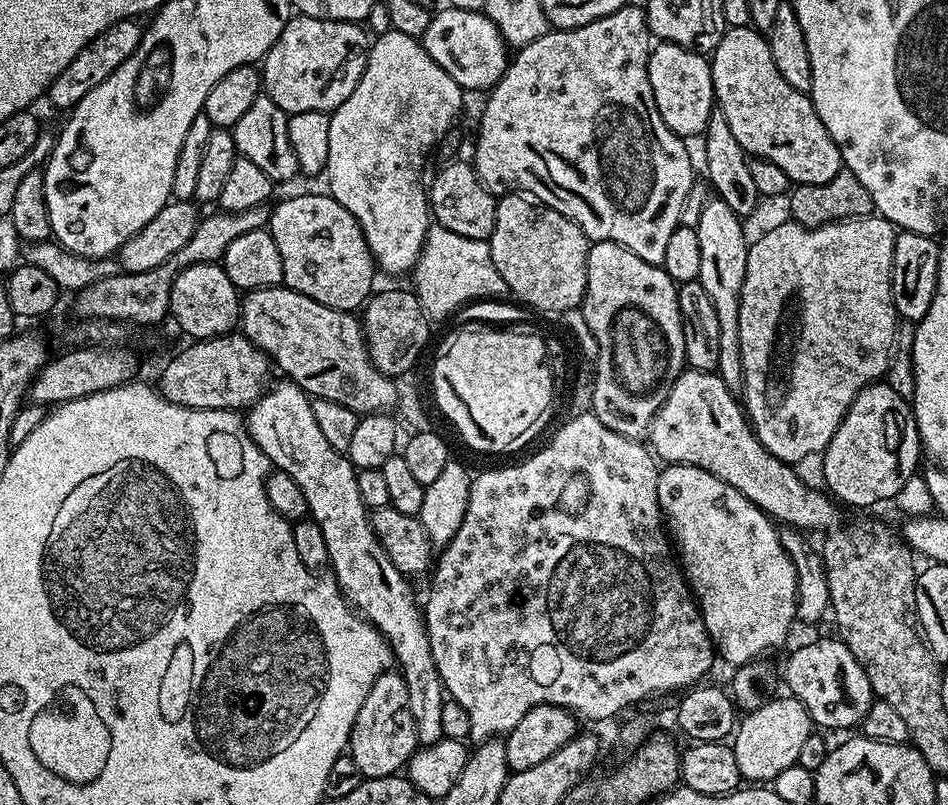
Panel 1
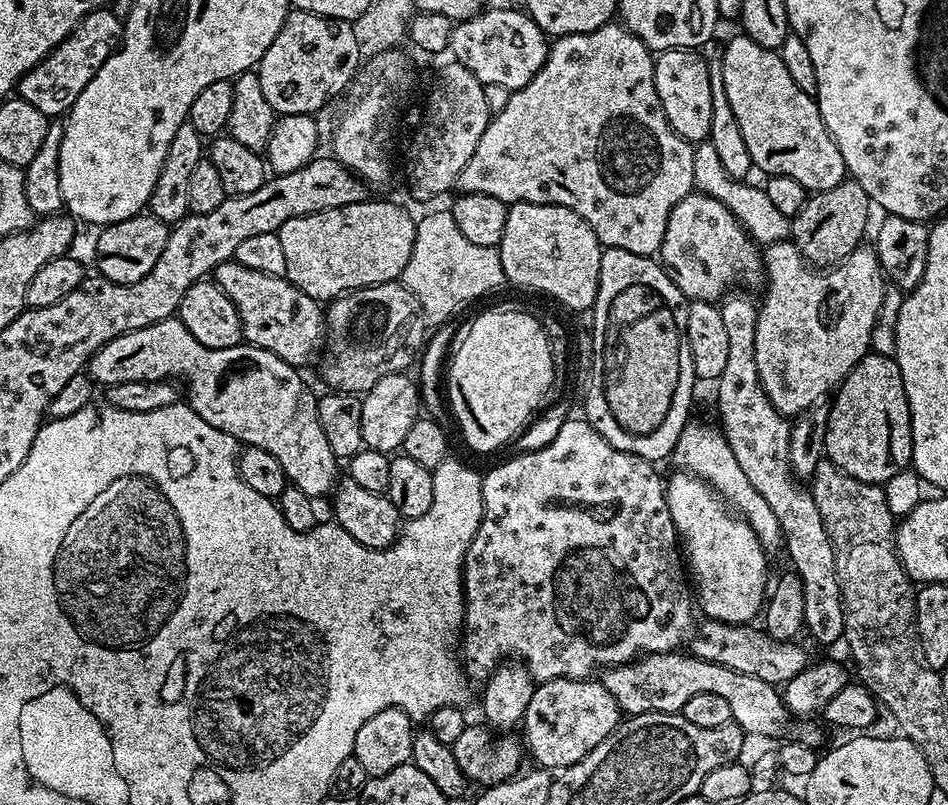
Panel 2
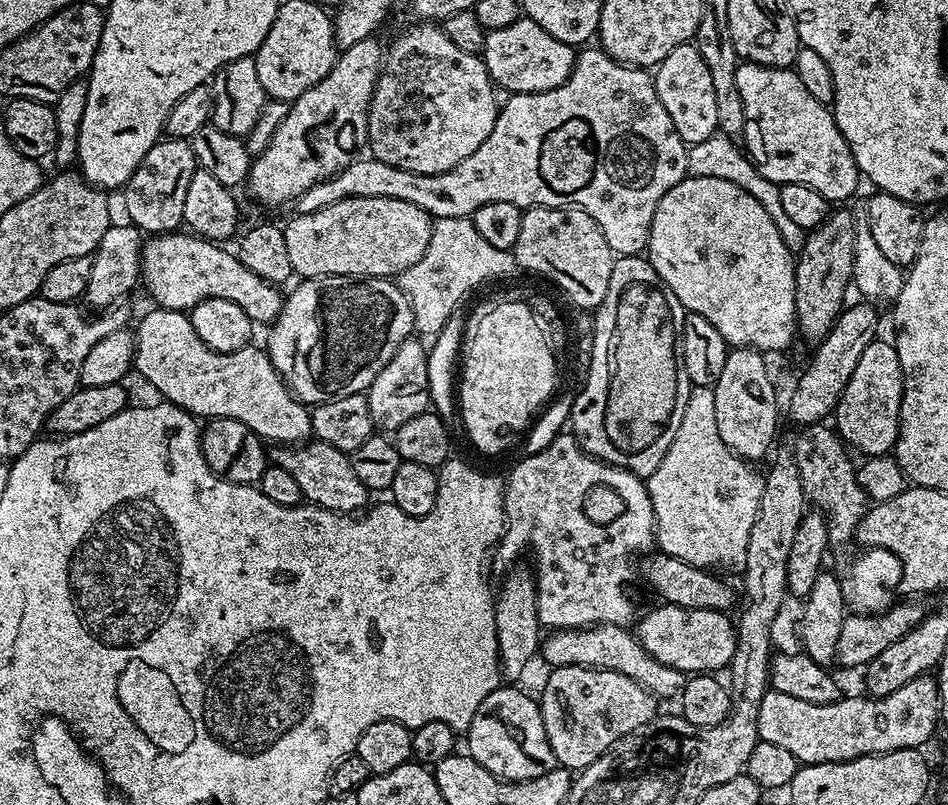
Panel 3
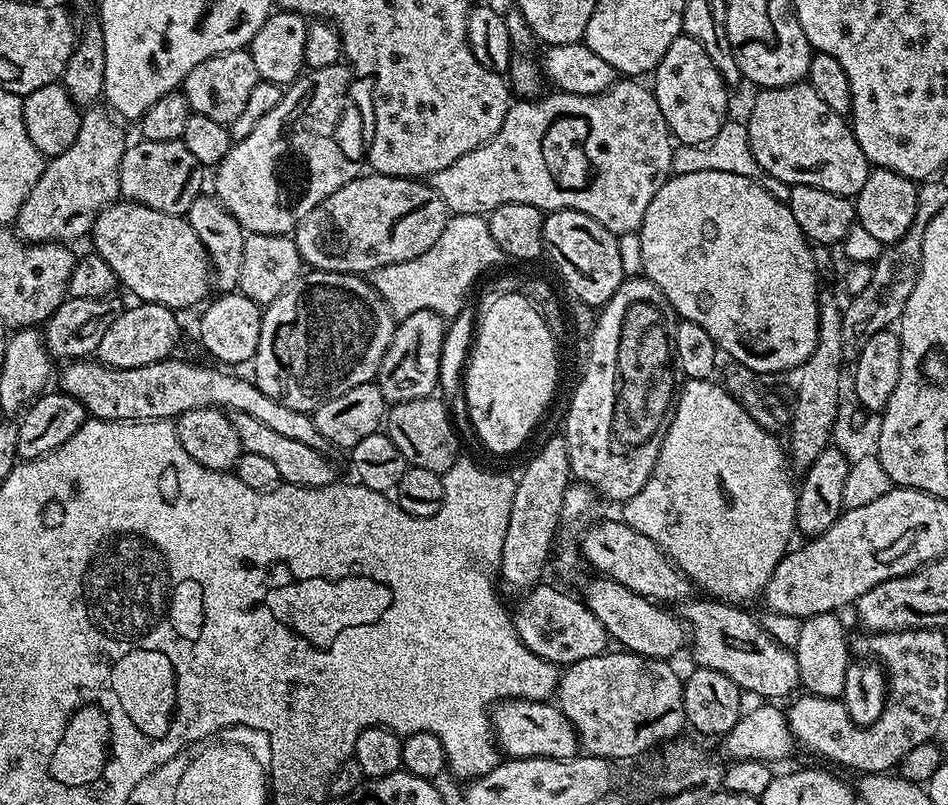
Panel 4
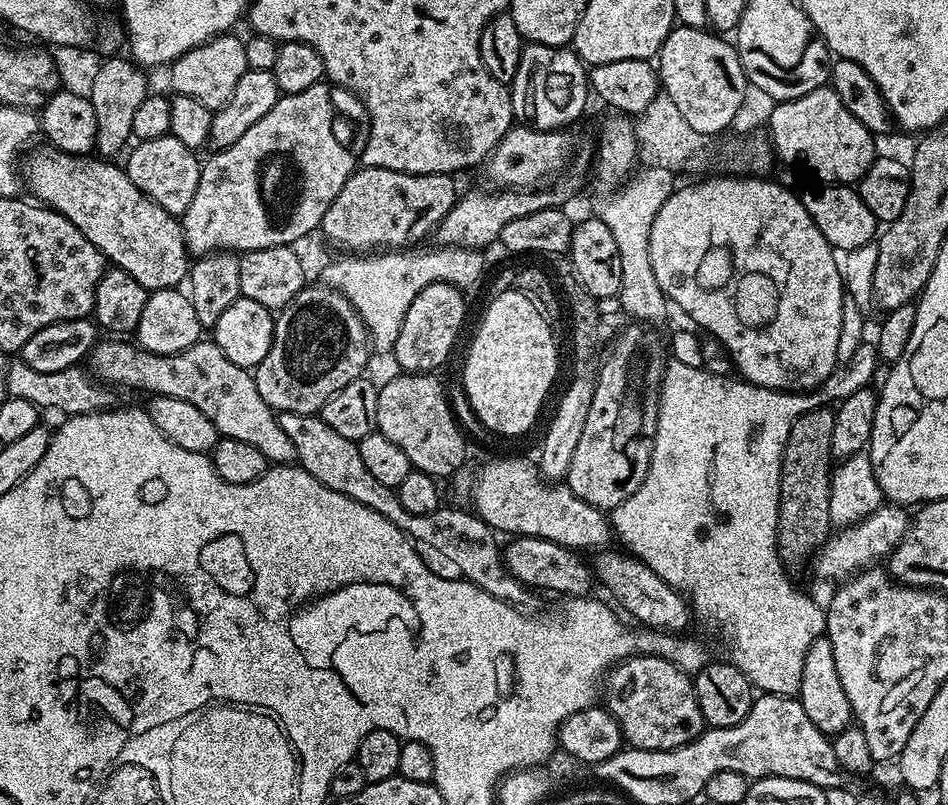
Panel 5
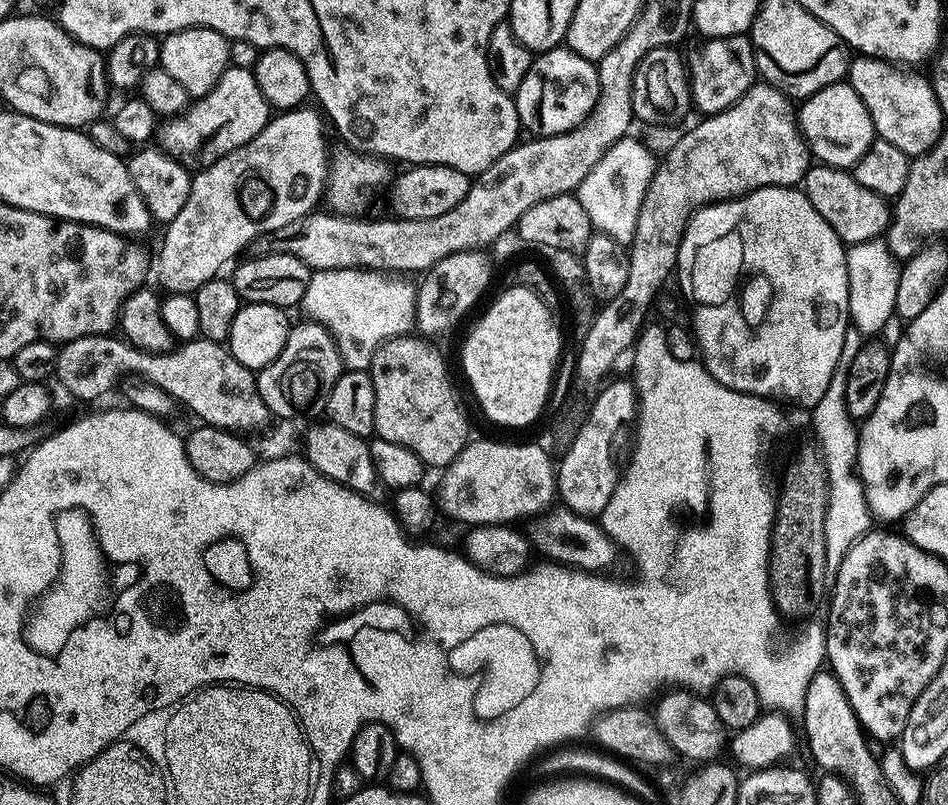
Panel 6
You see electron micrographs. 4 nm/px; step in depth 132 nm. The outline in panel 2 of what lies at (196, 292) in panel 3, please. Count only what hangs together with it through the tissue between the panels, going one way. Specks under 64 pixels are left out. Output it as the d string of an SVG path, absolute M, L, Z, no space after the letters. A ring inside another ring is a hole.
M235 259L220 264L214 273L214 280L228 295L230 302L234 302L234 306L238 310L238 318L242 322L244 340L247 343L270 350L274 354L278 354L278 358L282 358L287 364L293 366L308 364L312 359L314 359L313 361L317 359L318 353L326 344L326 316L317 301L302 294L302 290L298 290L285 277L271 276L262 274L258 270L250 270L246 266L237 264Z

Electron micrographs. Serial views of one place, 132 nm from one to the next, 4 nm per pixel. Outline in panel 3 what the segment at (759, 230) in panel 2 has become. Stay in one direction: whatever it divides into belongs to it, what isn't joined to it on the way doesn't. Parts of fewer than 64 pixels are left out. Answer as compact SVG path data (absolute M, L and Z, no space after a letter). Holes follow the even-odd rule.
M719 130L704 142L693 144L689 147L687 154L687 170L689 175L696 177L716 177L724 178L734 182L736 186L741 186L748 194L753 194L758 198L762 206L766 207L767 213L774 219L774 224L782 235L782 240L793 254L798 254L805 245L807 231L795 225L782 207L780 187L770 182L752 163L751 159L735 145L735 139Z

